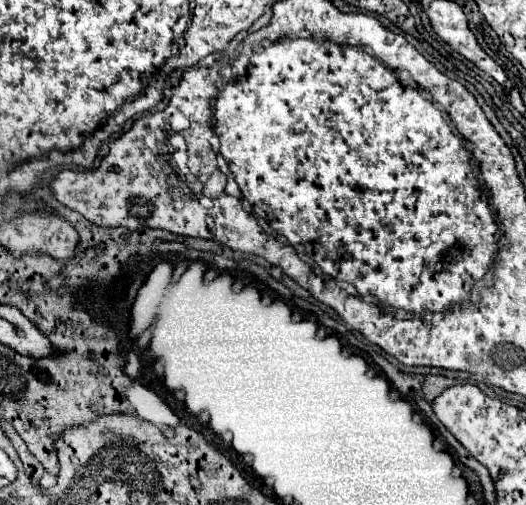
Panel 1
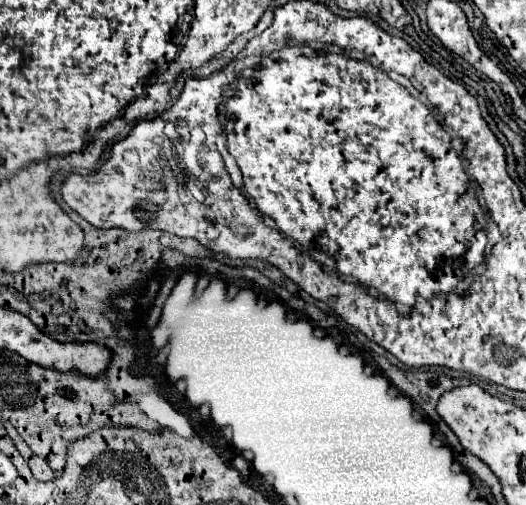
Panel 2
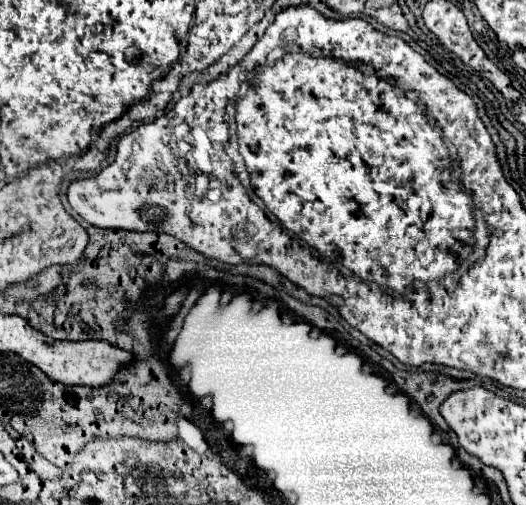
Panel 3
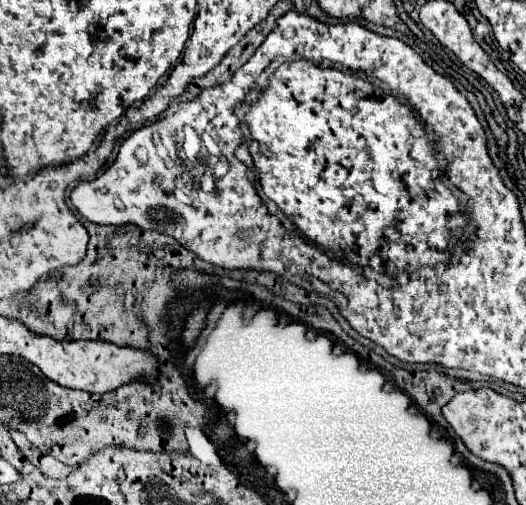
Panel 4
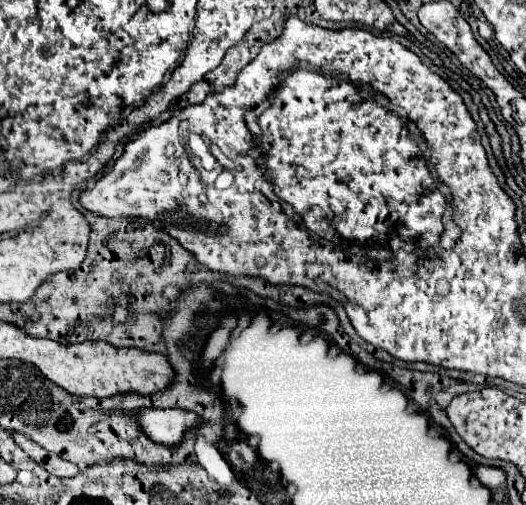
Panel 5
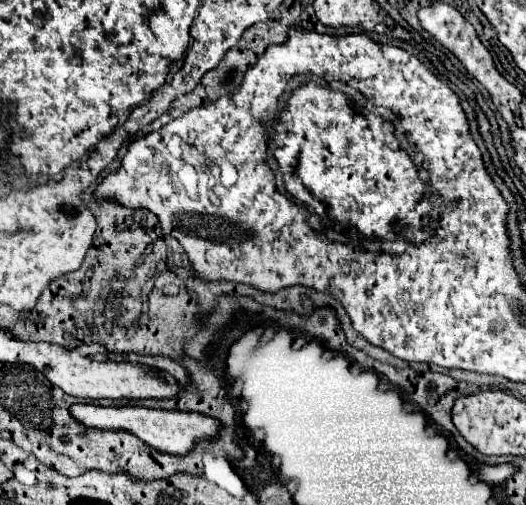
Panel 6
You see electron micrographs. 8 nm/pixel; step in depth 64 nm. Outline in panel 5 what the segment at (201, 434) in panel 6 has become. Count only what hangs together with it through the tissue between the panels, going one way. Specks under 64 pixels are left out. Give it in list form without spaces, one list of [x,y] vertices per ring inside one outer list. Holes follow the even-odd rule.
[[[142,410],[142,430],[148,434],[150,440],[164,444],[164,446],[176,446],[182,440],[182,434],[192,428],[198,422],[198,416],[194,412],[186,410]]]

